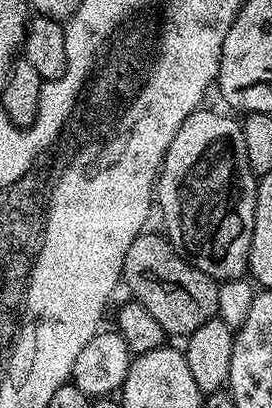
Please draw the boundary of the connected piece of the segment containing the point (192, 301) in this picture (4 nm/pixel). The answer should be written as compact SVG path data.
M144 231L137 239L133 239L133 243L129 243L129 251L125 251L121 281L125 289L127 285L131 292L128 294L133 300L141 303L141 307L145 307L145 311L149 311L149 315L153 315L153 319L161 323L164 334L167 335L189 335L219 312L219 285L180 255L162 232Z

